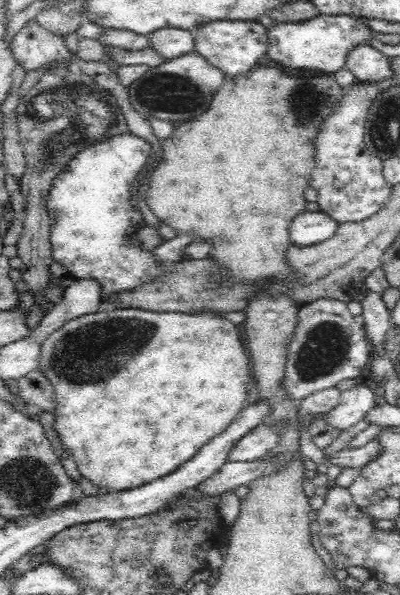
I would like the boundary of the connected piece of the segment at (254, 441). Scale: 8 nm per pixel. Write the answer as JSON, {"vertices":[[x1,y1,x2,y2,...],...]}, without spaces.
{"vertices":[[261,424,244,434,224,456,224,464,229,462,251,462,265,454,266,450,273,448,280,438,276,428]]}

